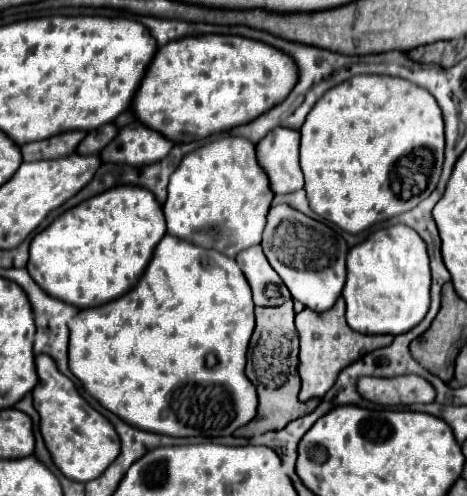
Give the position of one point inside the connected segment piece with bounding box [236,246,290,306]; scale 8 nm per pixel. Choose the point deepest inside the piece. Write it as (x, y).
(268, 289)

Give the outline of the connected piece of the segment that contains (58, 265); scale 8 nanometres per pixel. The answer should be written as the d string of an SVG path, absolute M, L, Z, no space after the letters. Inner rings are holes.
M116 186L66 210L46 230L36 234L30 242L28 272L34 282L50 296L78 308L94 308L122 296L140 280L156 244L162 240L164 234L166 220L154 194L142 186Z

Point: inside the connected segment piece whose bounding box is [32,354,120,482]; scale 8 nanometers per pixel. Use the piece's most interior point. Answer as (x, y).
(82, 442)

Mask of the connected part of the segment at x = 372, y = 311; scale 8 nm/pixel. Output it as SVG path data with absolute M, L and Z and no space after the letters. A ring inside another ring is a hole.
M394 224L372 232L364 242L350 248L346 258L346 286L342 296L346 300L346 320L352 330L360 334L404 334L412 330L428 312L430 306L430 260L426 254L426 244L420 236L404 226Z

